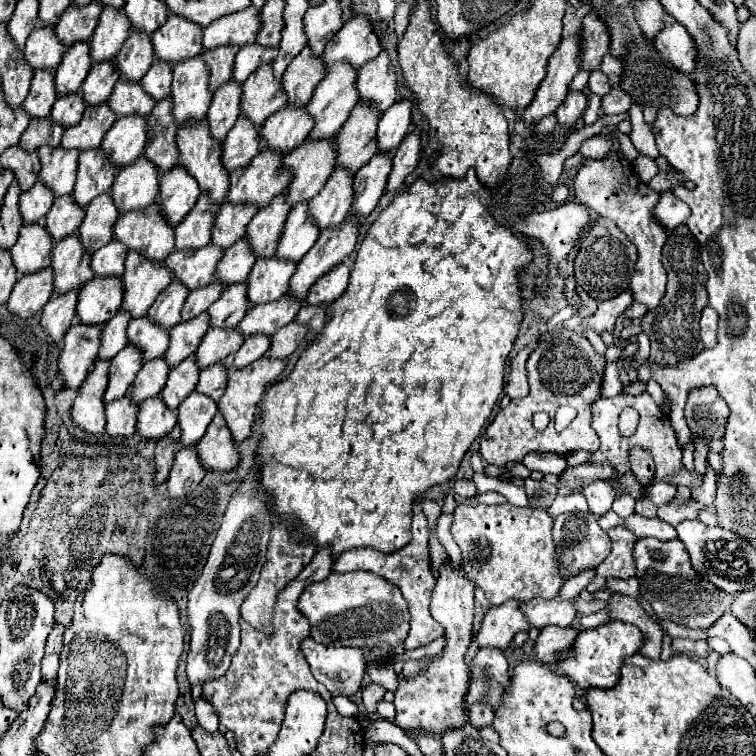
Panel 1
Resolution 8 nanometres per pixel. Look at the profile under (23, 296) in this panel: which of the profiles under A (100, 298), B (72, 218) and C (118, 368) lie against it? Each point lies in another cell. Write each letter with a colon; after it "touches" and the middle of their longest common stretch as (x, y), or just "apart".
A: apart
B: apart
C: apart

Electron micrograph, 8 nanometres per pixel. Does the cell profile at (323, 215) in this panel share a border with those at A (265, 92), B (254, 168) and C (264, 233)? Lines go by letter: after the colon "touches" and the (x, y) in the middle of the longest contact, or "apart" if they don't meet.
A: apart
B: apart
C: apart

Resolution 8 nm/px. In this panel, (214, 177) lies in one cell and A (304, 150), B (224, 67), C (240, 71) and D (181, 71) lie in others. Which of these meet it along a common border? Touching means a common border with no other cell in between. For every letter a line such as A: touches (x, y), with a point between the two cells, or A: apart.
A: apart
B: apart
C: apart
D: touches (192, 121)

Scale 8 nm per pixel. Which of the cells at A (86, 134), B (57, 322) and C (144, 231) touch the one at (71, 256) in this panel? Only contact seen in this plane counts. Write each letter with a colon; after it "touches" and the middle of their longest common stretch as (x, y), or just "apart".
A: apart
B: touches (67, 291)
C: apart

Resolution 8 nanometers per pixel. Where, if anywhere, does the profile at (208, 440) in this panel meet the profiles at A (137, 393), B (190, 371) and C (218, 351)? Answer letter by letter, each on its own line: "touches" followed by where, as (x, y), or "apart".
A: apart
B: apart
C: apart

